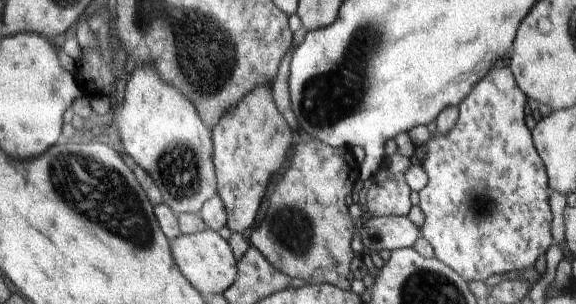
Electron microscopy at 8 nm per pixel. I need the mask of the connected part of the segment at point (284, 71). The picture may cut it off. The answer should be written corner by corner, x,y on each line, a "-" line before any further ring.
303,30
296,33
296,40
293,42
292,47
280,62
278,73
276,74
275,79
271,83
272,87
272,99
276,103
276,109
280,111
280,115
284,117
284,121
288,123
288,127
292,131
298,131
298,119
294,117
292,113
292,101
290,101
290,91
288,85
288,77
290,77
290,62
292,55
294,55
294,49
298,47
298,44
303,36

